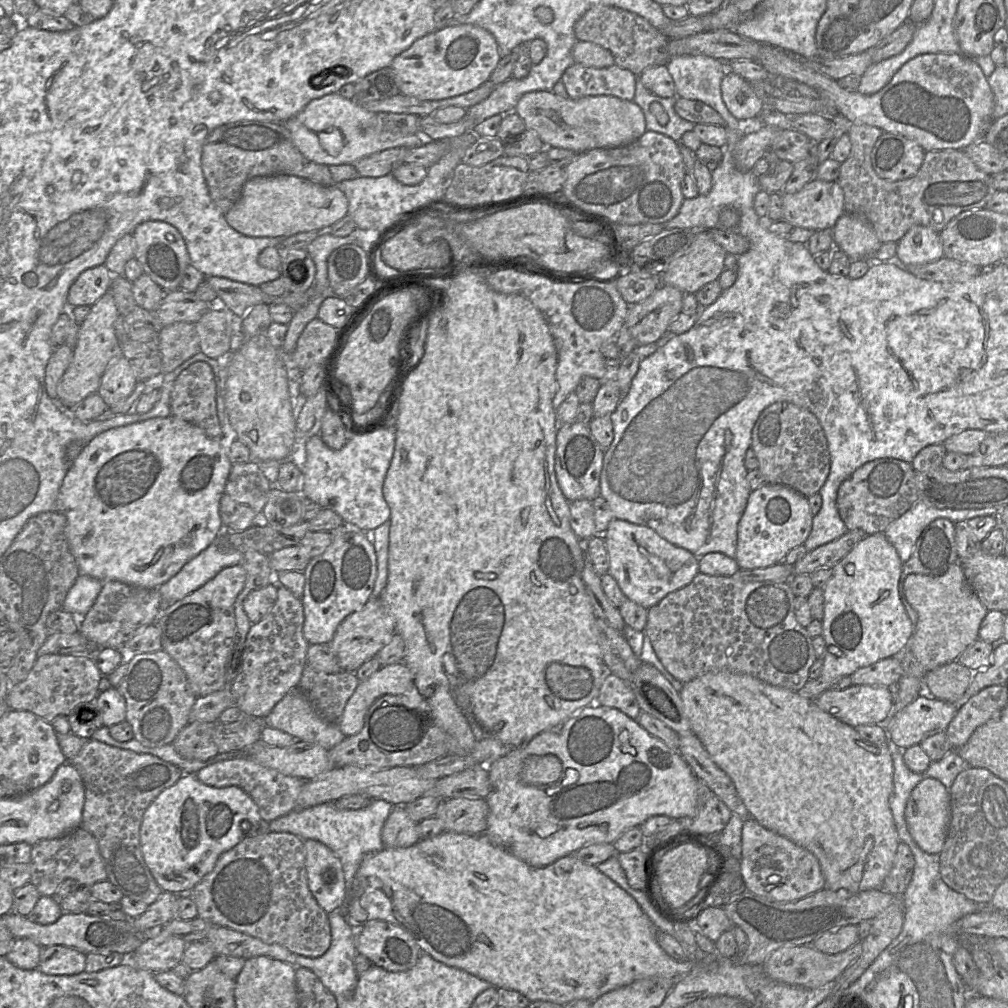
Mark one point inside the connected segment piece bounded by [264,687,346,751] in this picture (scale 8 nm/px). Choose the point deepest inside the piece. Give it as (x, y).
(294, 714)

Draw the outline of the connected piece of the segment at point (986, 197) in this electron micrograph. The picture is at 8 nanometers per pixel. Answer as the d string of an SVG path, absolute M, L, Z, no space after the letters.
M850 125L848 135L851 150L848 158L841 163L839 176L836 180L844 194L844 213L856 214L867 220L882 244L898 242L911 227L917 225L931 228L940 233L960 213L984 208L997 191L991 176L981 171L963 150L925 152L923 163L915 176L895 182L880 178L872 167L871 153L882 133L881 129L874 126Z

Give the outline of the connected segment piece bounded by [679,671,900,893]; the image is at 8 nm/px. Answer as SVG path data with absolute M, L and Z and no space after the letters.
M729 671L705 673L683 684L679 692L684 710L690 722L691 731L698 737L714 763L732 780L738 795L751 817L764 828L781 835L816 856L826 881L826 888L858 893L865 890L880 889L885 877L892 868L897 847L900 842L889 806L893 792L893 760L891 743L874 743L859 735L856 729L841 722L820 709L814 699L807 699L797 692L770 685L747 674Z

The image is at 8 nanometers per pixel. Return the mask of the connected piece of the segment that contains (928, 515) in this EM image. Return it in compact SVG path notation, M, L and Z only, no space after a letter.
M922 500L916 501L902 516L893 521L883 532L886 539L896 549L904 564L910 558L915 543L924 530L937 518L947 518L953 523L968 521L979 516L997 516L996 508L983 509L939 509Z

